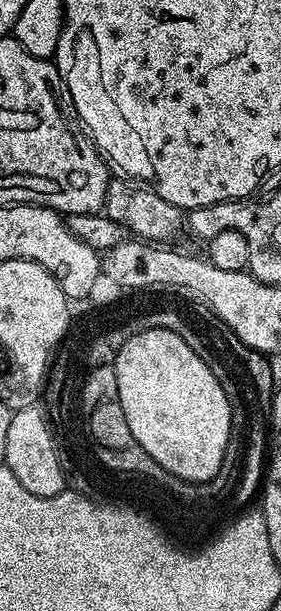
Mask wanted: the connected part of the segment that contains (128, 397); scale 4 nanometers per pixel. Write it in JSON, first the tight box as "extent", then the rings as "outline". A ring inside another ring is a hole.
{"extent":[115,328,230,483],"outline":[[[167,328],[140,331],[115,354],[117,393],[137,445],[164,473],[189,483],[209,483],[221,469],[230,439],[229,401],[212,370]]]}

